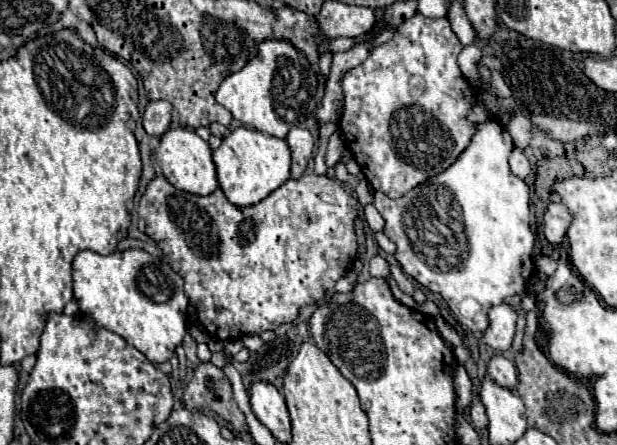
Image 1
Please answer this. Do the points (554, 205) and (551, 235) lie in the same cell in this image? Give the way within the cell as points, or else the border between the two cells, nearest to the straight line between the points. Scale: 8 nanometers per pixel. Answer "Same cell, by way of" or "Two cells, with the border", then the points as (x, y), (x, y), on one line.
Same cell, by way of (565, 221)

